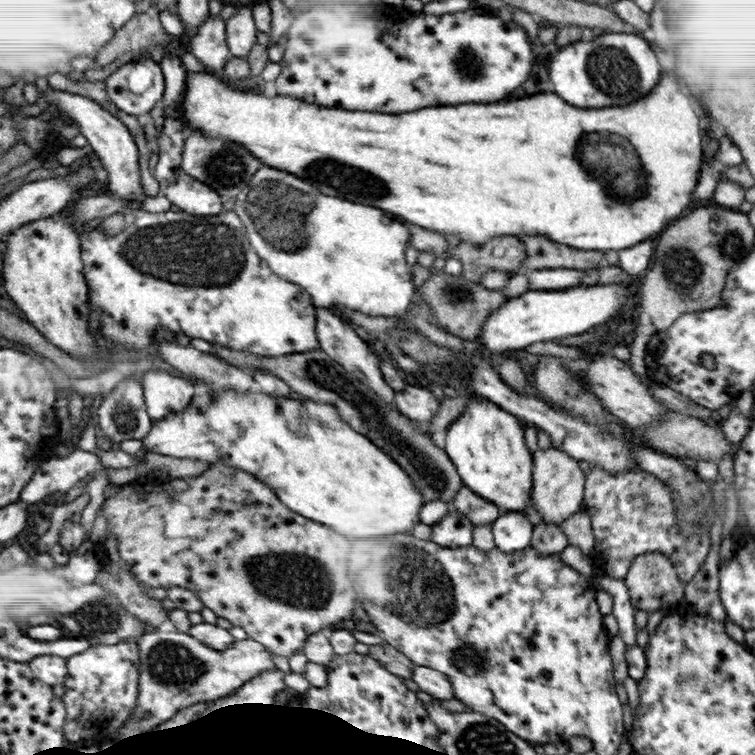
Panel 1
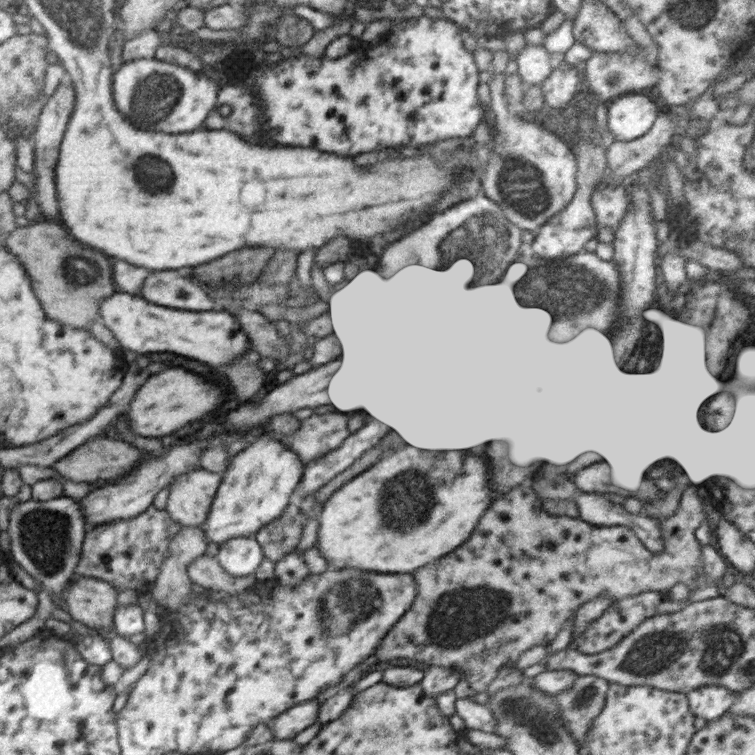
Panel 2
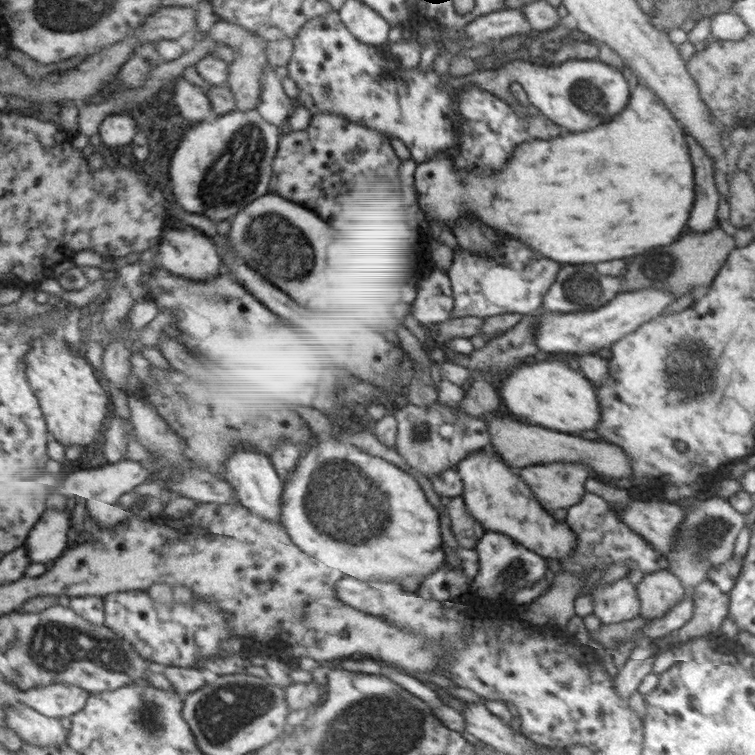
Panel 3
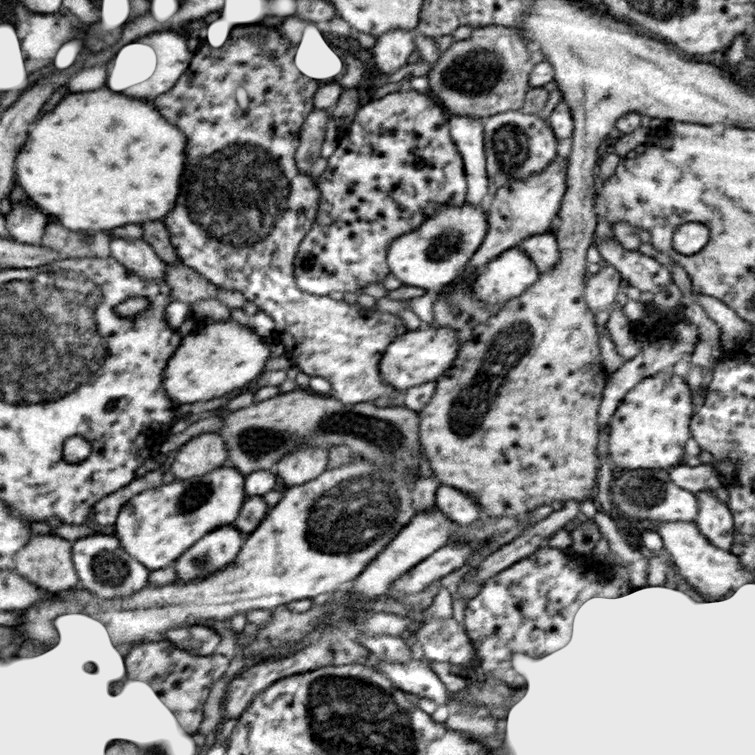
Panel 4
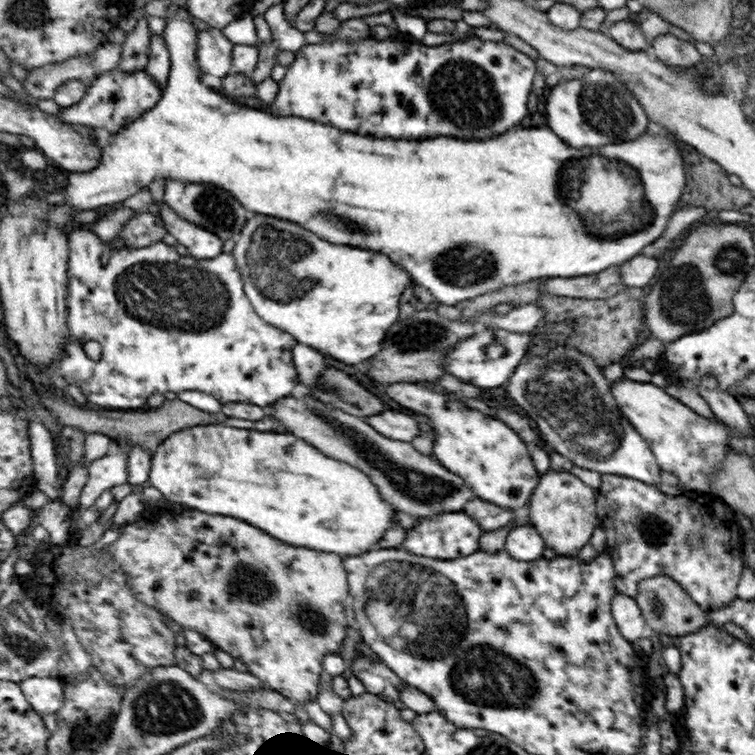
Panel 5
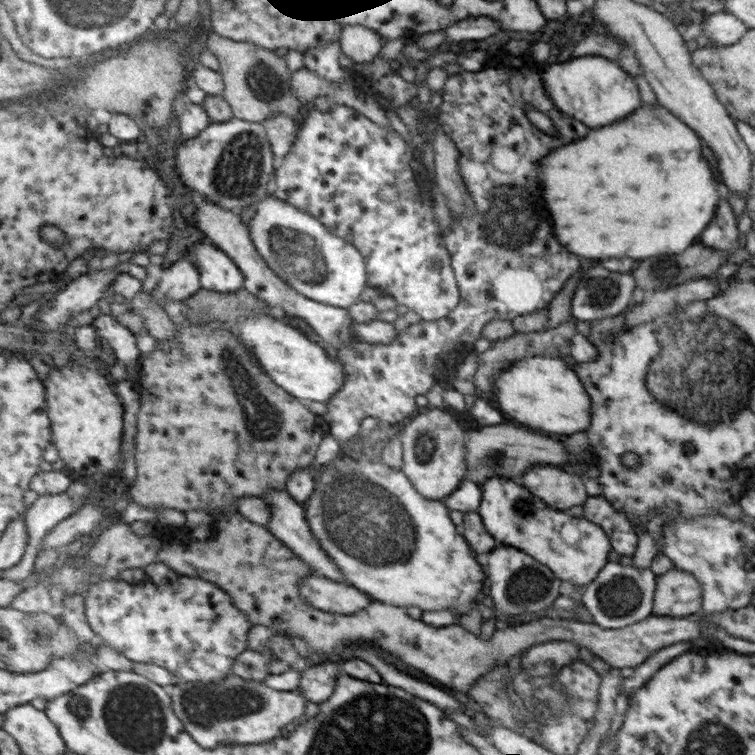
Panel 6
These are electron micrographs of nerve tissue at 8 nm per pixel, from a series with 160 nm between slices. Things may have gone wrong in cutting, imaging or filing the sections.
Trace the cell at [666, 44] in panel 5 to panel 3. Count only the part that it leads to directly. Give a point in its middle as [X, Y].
[704, 221]

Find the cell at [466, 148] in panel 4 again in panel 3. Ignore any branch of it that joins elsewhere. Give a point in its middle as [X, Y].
[277, 106]

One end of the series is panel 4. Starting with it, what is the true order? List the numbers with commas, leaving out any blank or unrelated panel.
4, 6, 3, 2, 1, 5

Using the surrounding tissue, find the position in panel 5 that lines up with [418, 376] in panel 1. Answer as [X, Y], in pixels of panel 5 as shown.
[406, 406]

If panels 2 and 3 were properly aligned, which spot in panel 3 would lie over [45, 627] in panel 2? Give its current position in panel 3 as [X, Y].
[700, 624]

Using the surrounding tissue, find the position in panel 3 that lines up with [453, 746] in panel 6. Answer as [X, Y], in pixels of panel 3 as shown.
[456, 741]

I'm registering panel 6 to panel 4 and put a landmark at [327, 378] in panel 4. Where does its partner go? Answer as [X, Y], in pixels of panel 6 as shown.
[413, 397]

